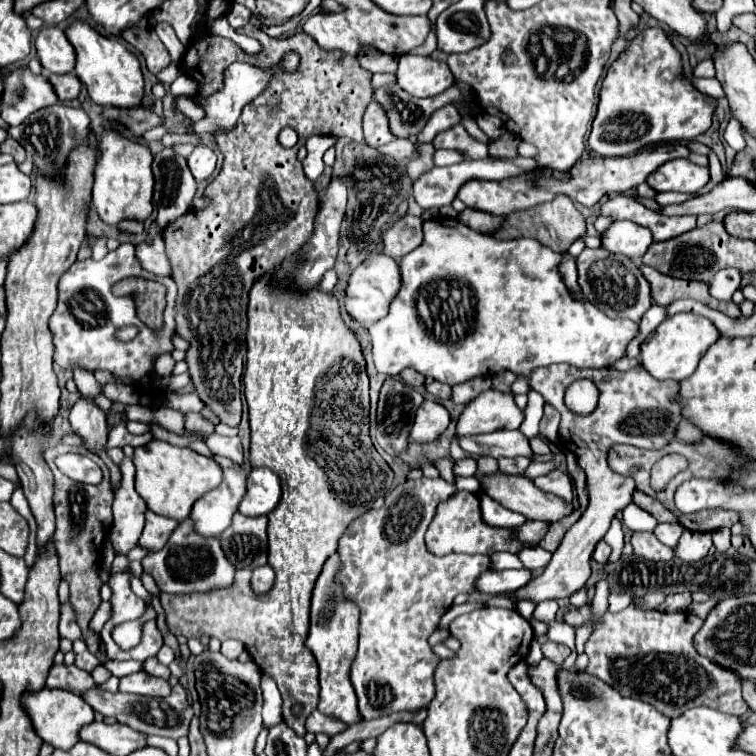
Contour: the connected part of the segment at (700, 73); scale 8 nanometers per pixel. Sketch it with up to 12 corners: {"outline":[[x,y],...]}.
{"outline":[[712,59],[694,67],[694,77],[714,77]]}

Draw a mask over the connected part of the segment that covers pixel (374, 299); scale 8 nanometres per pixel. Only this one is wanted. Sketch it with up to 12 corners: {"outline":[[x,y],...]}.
{"outline":[[370,255],[350,277],[348,313],[386,317],[400,289],[400,267]]}

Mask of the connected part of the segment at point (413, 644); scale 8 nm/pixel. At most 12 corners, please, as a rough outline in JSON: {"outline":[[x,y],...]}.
{"outline":[[408,479],[344,531],[362,721],[434,697],[428,645],[488,555],[436,557],[456,493]]}

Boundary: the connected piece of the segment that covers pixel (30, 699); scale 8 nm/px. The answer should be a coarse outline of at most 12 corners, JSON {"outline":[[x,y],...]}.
{"outline":[[44,687],[22,707],[44,743],[80,741],[94,709],[80,695]]}

